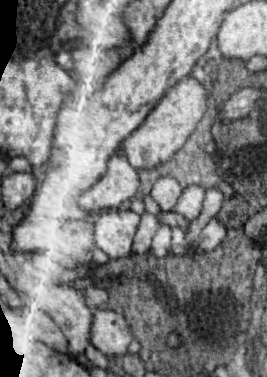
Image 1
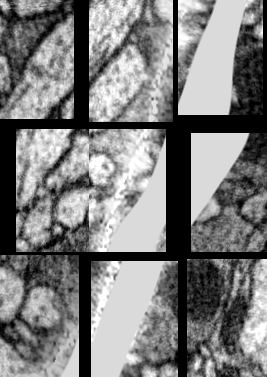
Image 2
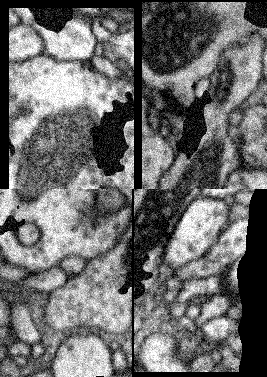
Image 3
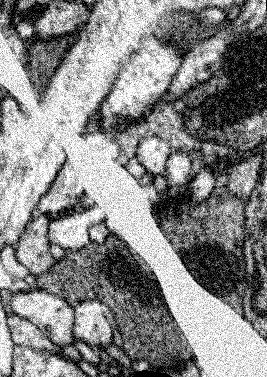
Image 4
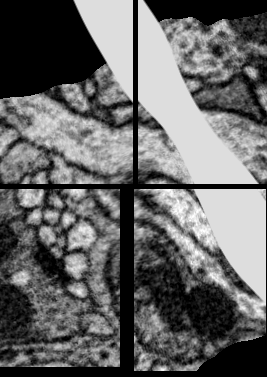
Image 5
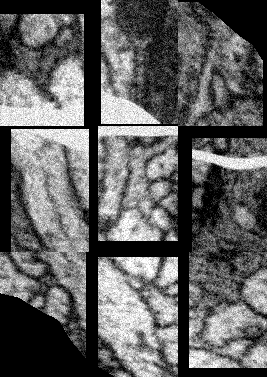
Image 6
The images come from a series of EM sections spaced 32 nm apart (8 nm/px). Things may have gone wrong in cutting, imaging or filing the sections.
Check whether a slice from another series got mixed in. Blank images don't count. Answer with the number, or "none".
3

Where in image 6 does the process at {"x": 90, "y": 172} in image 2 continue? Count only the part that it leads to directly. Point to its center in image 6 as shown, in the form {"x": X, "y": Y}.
{"x": 164, "y": 163}

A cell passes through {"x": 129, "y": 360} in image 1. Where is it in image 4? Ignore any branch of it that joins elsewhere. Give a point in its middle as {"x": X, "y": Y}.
{"x": 117, "y": 354}

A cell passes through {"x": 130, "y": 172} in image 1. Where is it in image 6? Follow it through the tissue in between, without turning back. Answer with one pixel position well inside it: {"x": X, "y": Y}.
{"x": 144, "y": 261}

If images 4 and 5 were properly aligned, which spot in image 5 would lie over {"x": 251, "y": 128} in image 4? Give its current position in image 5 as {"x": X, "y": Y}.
{"x": 151, "y": 322}

